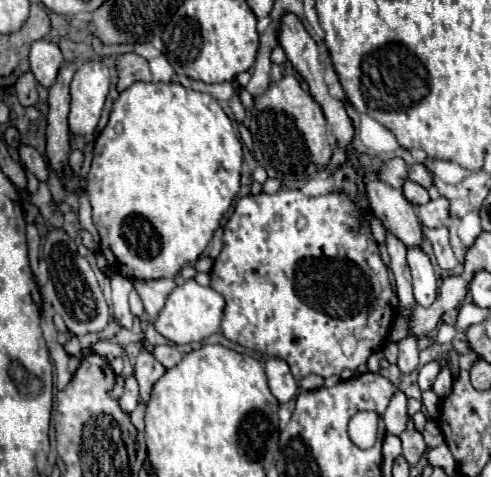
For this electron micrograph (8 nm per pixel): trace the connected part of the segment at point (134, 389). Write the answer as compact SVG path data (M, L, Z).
M134 376L126 378L126 386L124 386L124 394L120 398L120 408L130 414L134 408L138 406L138 382L134 380Z

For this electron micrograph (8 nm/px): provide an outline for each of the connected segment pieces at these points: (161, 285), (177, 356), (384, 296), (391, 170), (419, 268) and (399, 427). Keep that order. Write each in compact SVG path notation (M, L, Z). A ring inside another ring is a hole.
M134 280L134 288L138 290L150 318L158 318L158 312L162 312L166 304L166 296L176 288L176 280Z
M156 346L152 354L164 368L174 368L182 360L182 354L176 350L176 346Z
M280 190L276 194L260 192L260 194L248 194L248 196L240 198L236 202L234 214L226 222L224 248L222 248L220 256L214 260L214 268L210 272L210 276L214 278L214 290L220 292L226 300L226 312L224 312L224 320L222 320L224 336L232 342L238 342L240 346L244 346L248 350L286 360L296 380L300 380L308 374L318 374L322 378L340 374L348 366L348 358L342 352L344 338L356 330L362 330L370 318L376 318L378 322L388 324L394 316L392 306L390 306L390 298L394 292L392 292L392 286L388 280L388 268L384 266L384 262L378 256L378 242L374 240L370 226L366 224L366 228L362 228L362 224L366 224L366 220L362 220L362 216L358 216L358 206L348 196L342 196L342 192L312 198L312 196L304 196L300 190Z
M394 158L384 162L384 166L380 168L378 176L388 182L394 188L402 188L402 184L408 180L408 164L402 158Z
M410 246L406 254L410 272L412 272L412 288L414 288L414 298L420 306L430 306L436 300L436 274L434 266L428 258L428 254L418 246Z
M396 392L386 408L386 414L384 414L384 422L386 422L386 432L388 434L394 434L394 436L400 436L404 430L406 430L406 424L408 424L408 410L406 410L406 394L404 392Z

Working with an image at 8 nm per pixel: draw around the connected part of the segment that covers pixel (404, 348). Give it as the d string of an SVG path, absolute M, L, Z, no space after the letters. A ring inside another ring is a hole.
M408 336L404 340L398 342L400 354L398 354L398 368L402 374L410 374L412 370L418 368L418 346L416 346L416 338Z

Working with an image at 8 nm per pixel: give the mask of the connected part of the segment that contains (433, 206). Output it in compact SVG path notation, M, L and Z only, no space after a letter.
M438 196L436 200L430 200L428 204L420 206L420 220L424 226L428 228L440 228L444 224L448 224L448 200L444 196Z

